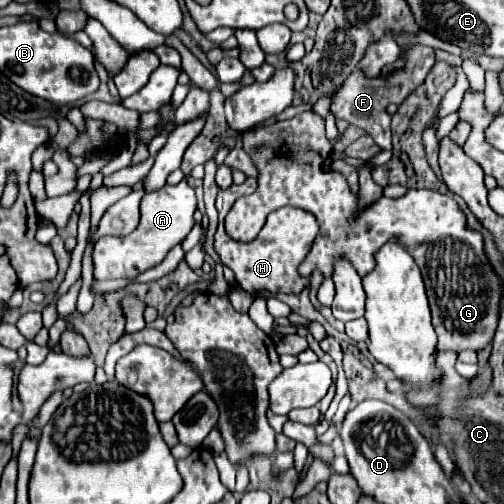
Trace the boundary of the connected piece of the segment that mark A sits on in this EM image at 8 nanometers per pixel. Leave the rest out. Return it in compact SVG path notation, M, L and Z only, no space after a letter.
M187 177L177 185L163 185L153 193L145 193L139 205L139 225L125 237L101 237L93 251L93 275L97 280L129 278L135 279L139 273L159 265L165 255L179 245L193 229L193 213L197 209L197 199Z

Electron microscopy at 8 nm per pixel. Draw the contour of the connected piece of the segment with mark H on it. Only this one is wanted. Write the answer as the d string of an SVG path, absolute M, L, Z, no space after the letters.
M251 177L243 185L231 185L227 191L223 191L223 207L219 211L219 229L215 233L215 251L219 253L221 263L235 273L237 285L243 287L245 291L251 291L255 295L263 289L273 291L273 293L301 293L309 285L309 281L305 277L299 277L297 267L307 257L307 253L313 245L313 239L317 237L317 231L319 231L319 225L311 213L307 213L303 209L295 209L295 207L281 207L279 211L269 213L263 229L251 243L233 241L225 233L223 219L229 213L235 199L254 193L257 185L257 179Z

